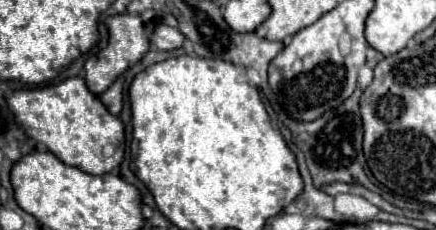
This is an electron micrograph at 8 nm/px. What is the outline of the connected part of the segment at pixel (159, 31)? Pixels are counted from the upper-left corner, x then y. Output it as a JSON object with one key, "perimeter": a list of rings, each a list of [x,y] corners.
{"perimeter":[[[157,23],[157,27],[153,29],[149,41],[151,41],[153,47],[157,47],[157,49],[161,49],[161,51],[171,51],[171,49],[181,47],[183,35],[181,35],[181,39],[179,39],[179,35],[181,35],[179,29],[173,29],[173,27],[169,27],[169,25]]]}

